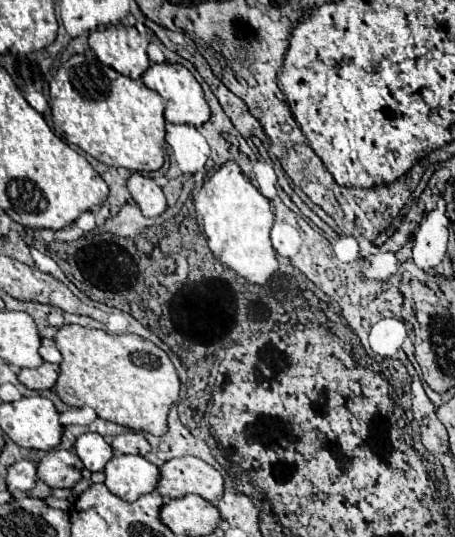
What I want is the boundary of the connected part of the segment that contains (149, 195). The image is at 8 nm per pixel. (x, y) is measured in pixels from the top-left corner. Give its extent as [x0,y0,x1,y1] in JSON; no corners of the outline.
[128,173,168,217]

